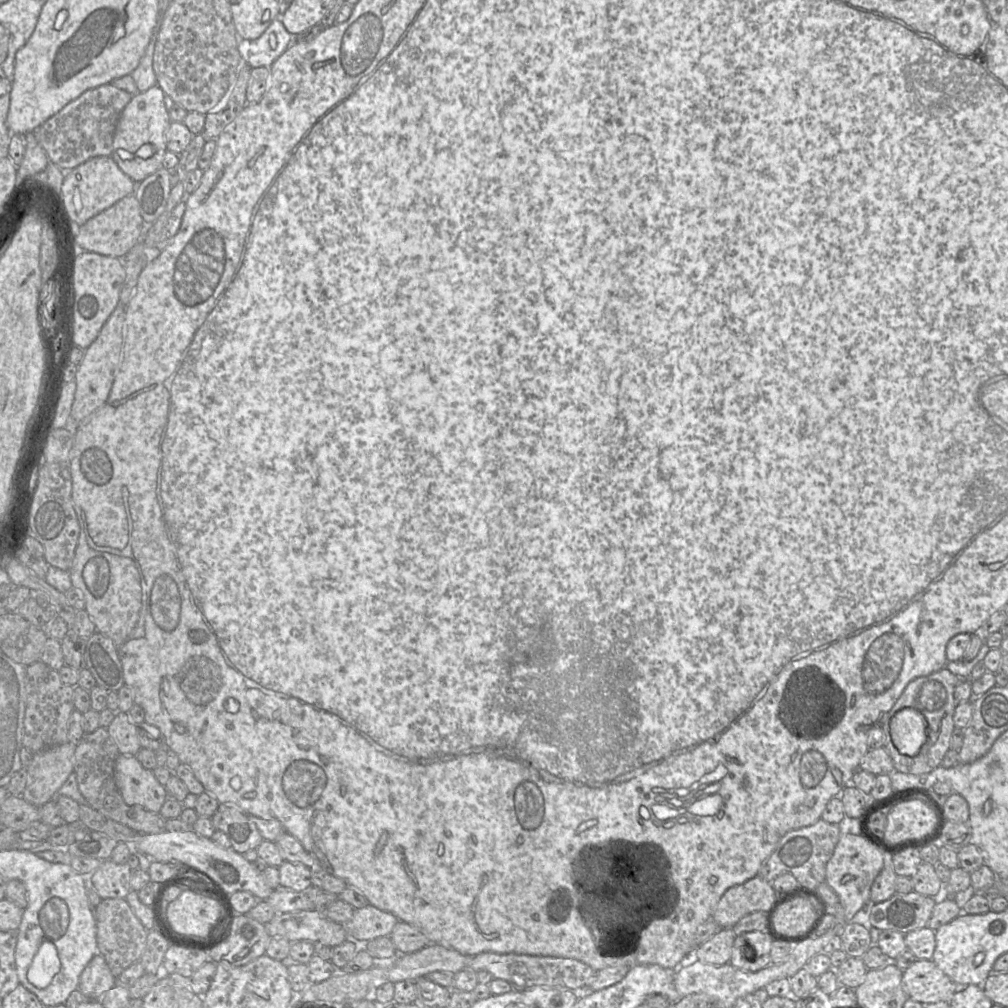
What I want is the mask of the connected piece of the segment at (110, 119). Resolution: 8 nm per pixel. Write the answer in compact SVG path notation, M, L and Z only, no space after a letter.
M110 83L89 89L37 127L34 137L50 162L70 171L97 156L111 156L113 137L121 112L133 95Z

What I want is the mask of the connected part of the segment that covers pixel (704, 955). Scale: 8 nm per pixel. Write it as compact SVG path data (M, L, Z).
M721 928L713 937L695 948L696 958L713 965L729 963L736 936L732 928Z

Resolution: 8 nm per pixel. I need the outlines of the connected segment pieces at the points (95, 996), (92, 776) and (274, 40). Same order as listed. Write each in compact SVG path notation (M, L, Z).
M98 953L83 970L78 990L88 1000L100 1000L116 982L117 977L110 970L104 957Z
M98 727L93 732L86 733L76 744L73 759L73 772L76 775L80 793L91 808L128 826L137 833L158 834L164 832L166 819L159 812L152 812L139 805L125 803L114 780L114 765L119 754L118 747L106 727Z
M275 19L261 36L254 40L241 40L239 51L245 64L252 68L268 67L279 58L294 41L280 19Z

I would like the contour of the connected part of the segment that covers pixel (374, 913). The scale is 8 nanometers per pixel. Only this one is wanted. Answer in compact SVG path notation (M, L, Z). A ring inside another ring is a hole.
M372 905L355 908L351 919L343 924L348 940L364 944L372 939L389 936L399 919Z

